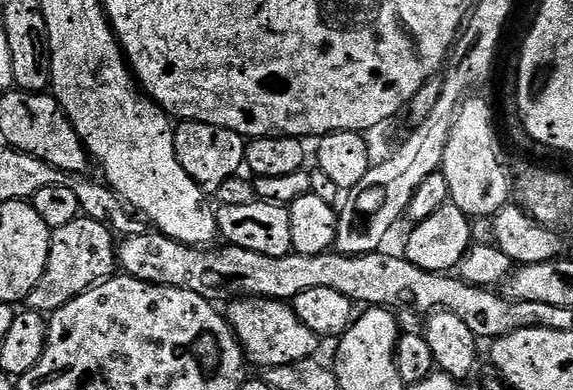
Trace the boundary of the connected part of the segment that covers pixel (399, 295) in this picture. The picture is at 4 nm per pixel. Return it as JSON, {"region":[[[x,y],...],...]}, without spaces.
{"region":[[[225,244],[222,247],[222,250],[205,258],[210,272],[221,278],[242,278],[249,289],[246,291],[253,296],[291,300],[307,288],[335,288],[335,292],[343,292],[350,302],[366,302],[364,305],[369,308],[408,308],[416,312],[446,310],[463,320],[463,324],[467,324],[467,328],[471,328],[471,332],[481,340],[503,338],[515,330],[547,330],[553,326],[553,306],[538,302],[514,302],[500,293],[497,295],[492,289],[473,286],[459,276],[428,269],[404,256],[396,258],[386,252],[363,255],[326,252],[303,256],[290,252],[285,258],[272,258],[238,246]]]}

